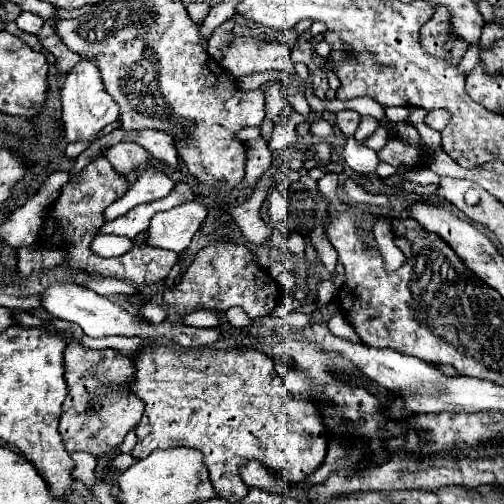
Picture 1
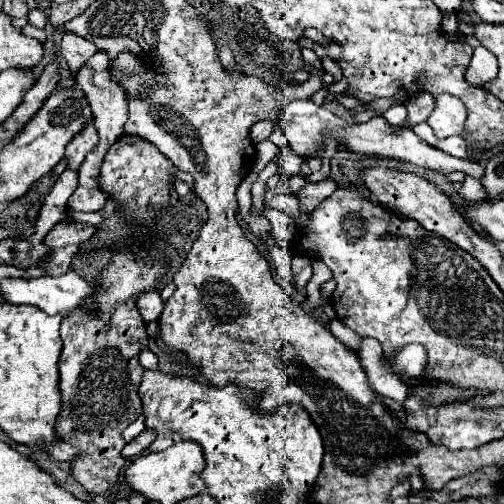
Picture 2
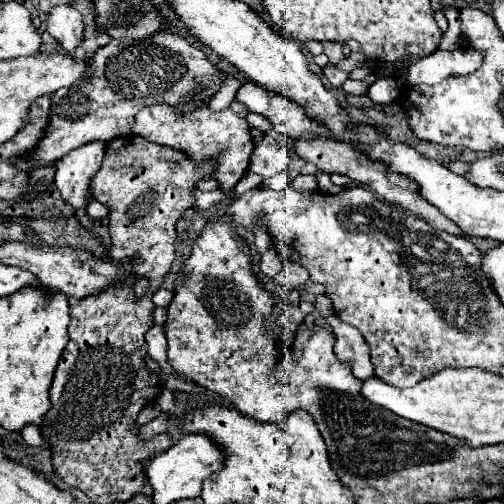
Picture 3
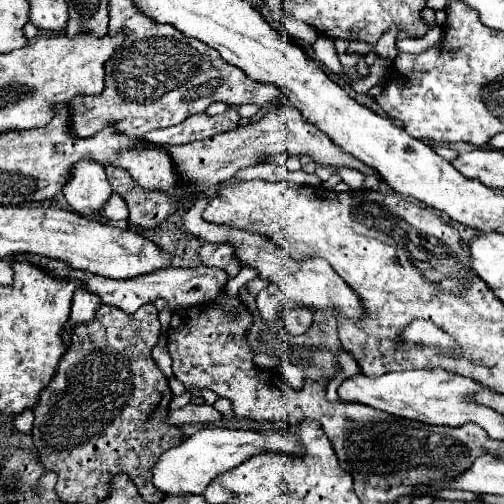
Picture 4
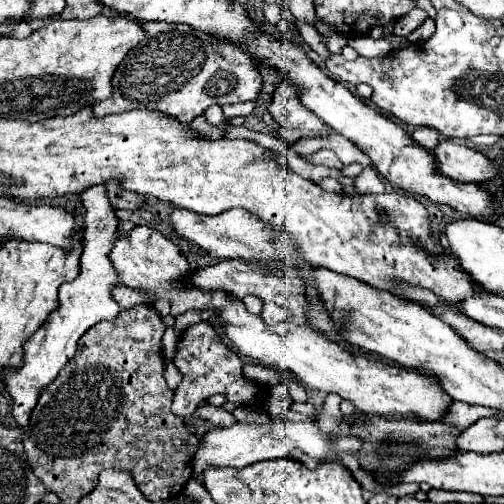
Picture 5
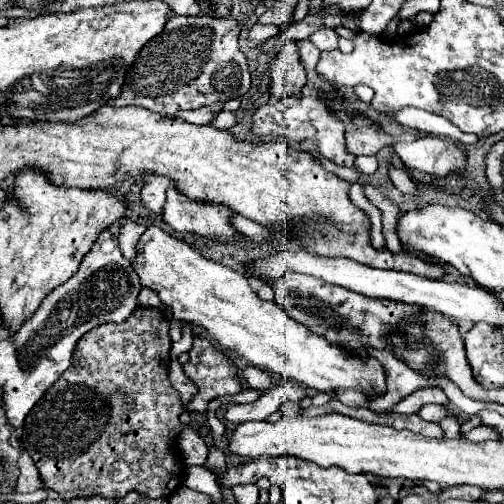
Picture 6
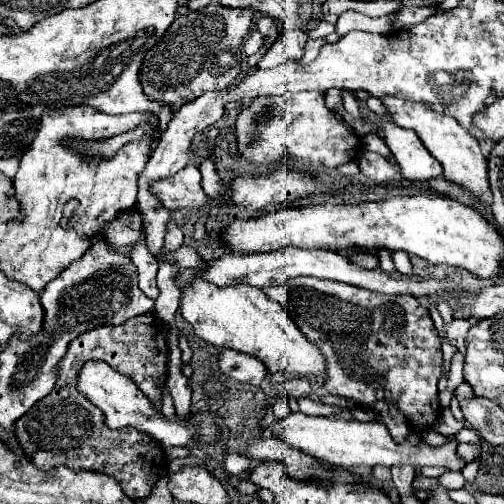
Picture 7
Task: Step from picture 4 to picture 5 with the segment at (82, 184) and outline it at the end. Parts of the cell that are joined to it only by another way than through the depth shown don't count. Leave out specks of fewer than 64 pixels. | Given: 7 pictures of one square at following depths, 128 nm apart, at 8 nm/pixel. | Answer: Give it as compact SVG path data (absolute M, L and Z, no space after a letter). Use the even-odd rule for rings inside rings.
M96 184L80 192L80 200L82 206L86 208L80 274L76 280L60 286L60 308L52 314L52 318L44 322L44 328L40 328L36 336L28 340L28 352L24 354L24 368L20 368L20 372L8 372L8 376L4 376L6 390L14 398L12 416L20 428L28 424L30 412L34 410L42 388L48 386L58 376L58 370L74 356L80 336L96 322L114 320L116 314L120 312L120 306L116 304L116 300L112 300L112 288L120 284L120 280L108 260L108 252L112 250L114 242L114 232L118 228L114 208L110 206L104 184Z

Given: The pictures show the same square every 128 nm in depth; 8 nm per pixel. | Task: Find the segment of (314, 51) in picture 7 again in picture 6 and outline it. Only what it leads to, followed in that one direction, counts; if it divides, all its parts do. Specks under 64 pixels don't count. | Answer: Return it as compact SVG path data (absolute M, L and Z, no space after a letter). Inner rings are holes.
M320 28L316 30L310 40L314 42L314 46L318 50L336 50L338 48L338 34L334 30L328 30L328 28Z

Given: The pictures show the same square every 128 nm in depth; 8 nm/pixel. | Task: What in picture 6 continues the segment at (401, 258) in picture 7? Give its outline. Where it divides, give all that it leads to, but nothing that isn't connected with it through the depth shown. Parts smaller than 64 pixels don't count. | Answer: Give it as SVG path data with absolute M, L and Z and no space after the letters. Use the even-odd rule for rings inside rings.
M364 186L364 196L382 212L382 234L386 238L386 246L390 252L400 252L402 244L396 234L396 220L400 216L400 206L386 198L378 188Z

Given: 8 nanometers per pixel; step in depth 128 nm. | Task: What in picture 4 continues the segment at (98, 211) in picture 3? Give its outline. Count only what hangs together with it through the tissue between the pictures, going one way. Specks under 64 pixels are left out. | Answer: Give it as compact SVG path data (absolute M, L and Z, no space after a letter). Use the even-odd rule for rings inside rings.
M116 192L110 196L110 200L102 206L100 218L112 218L112 220L122 220L128 216L128 208L124 206L124 198L116 196Z

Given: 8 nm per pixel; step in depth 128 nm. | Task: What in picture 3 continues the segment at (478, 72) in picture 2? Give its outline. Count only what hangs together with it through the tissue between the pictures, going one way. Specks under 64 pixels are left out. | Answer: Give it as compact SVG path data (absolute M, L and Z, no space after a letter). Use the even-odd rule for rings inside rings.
M458 48L452 52L438 50L432 56L424 56L418 62L410 64L406 80L410 86L420 86L420 84L436 84L448 76L466 76L476 72L482 66L484 56L480 50L472 48Z

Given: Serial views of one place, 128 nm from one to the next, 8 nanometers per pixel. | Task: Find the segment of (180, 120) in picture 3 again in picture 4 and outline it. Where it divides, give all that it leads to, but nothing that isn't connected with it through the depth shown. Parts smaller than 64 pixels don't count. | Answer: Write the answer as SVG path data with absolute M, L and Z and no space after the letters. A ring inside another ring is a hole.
M230 106L224 114L218 114L218 116L194 114L186 118L182 124L152 130L144 138L154 144L188 144L194 140L204 140L222 132L230 132L238 126L238 122L240 122L238 108Z

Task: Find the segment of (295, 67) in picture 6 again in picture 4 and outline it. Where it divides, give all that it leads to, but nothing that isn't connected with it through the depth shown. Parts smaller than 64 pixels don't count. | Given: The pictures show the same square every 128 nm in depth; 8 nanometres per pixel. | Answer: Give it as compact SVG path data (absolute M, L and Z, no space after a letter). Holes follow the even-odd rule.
M286 104L284 108L270 108L270 112L256 122L256 126L238 126L232 132L218 134L214 138L206 138L200 142L184 144L184 146L164 146L168 156L174 162L174 170L180 176L182 184L190 188L190 194L196 198L198 194L208 194L218 182L232 178L240 168L256 166L264 162L268 156L276 156L288 152L290 156L310 156L320 166L332 168L354 168L362 174L376 174L366 164L360 164L354 156L336 146L322 130L306 122L296 108Z

